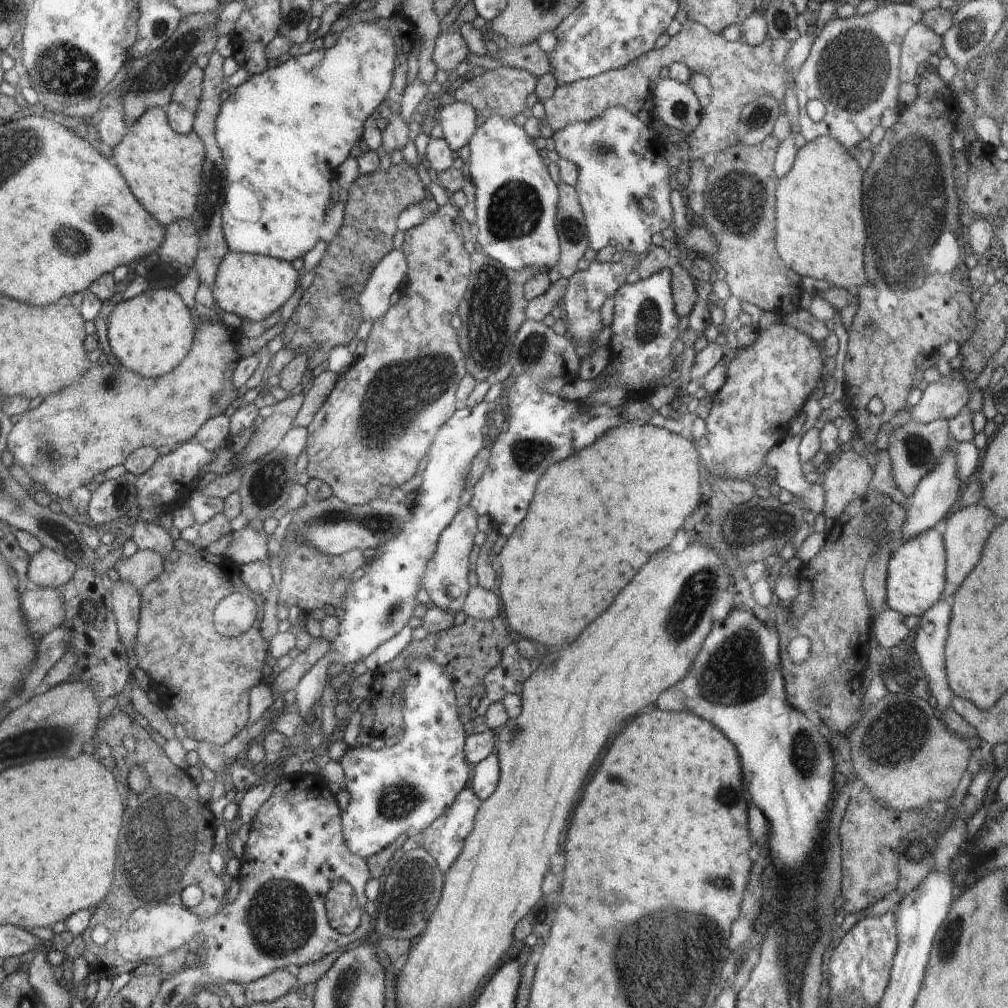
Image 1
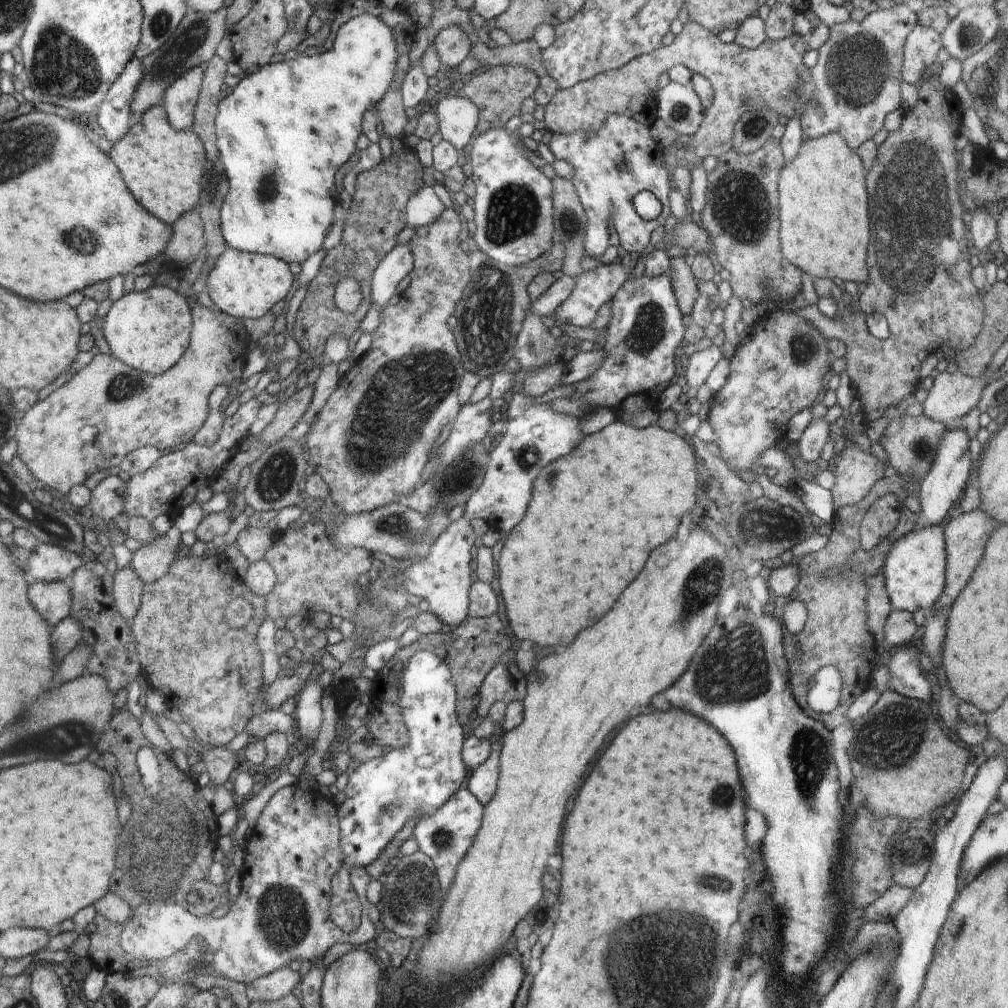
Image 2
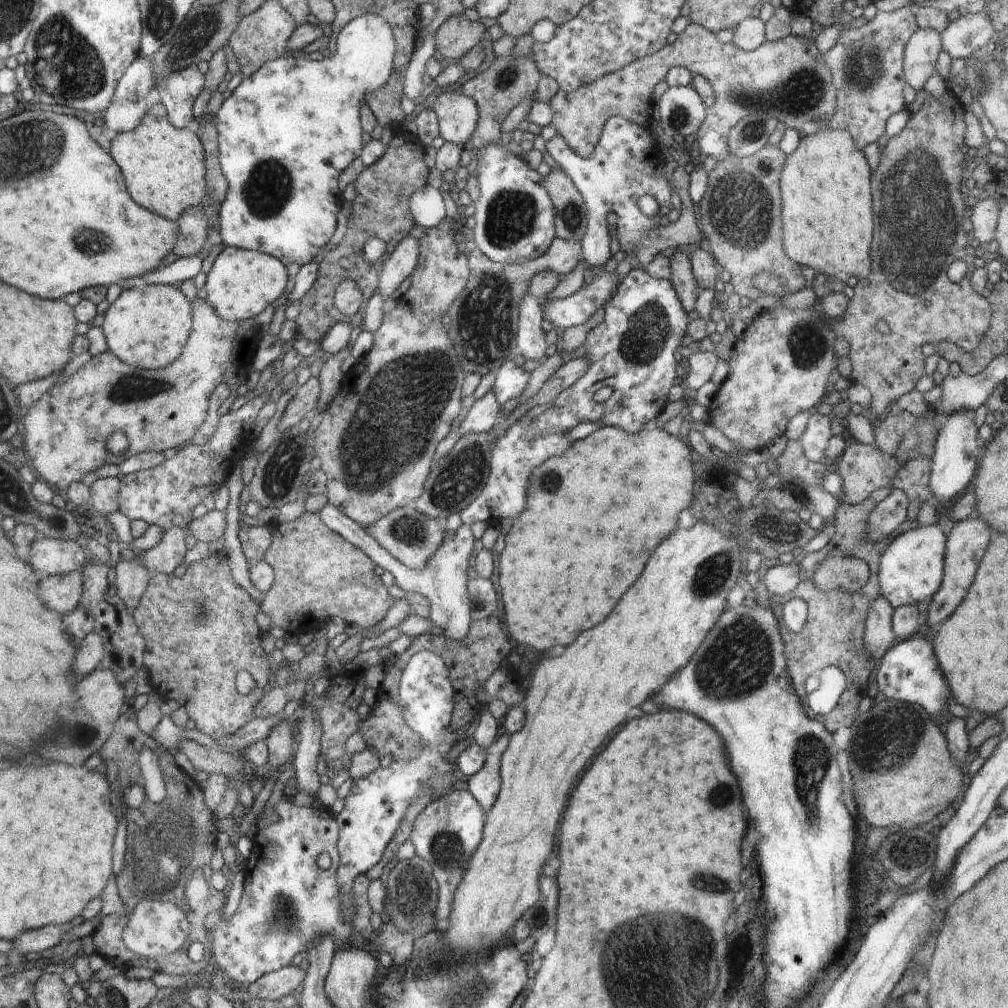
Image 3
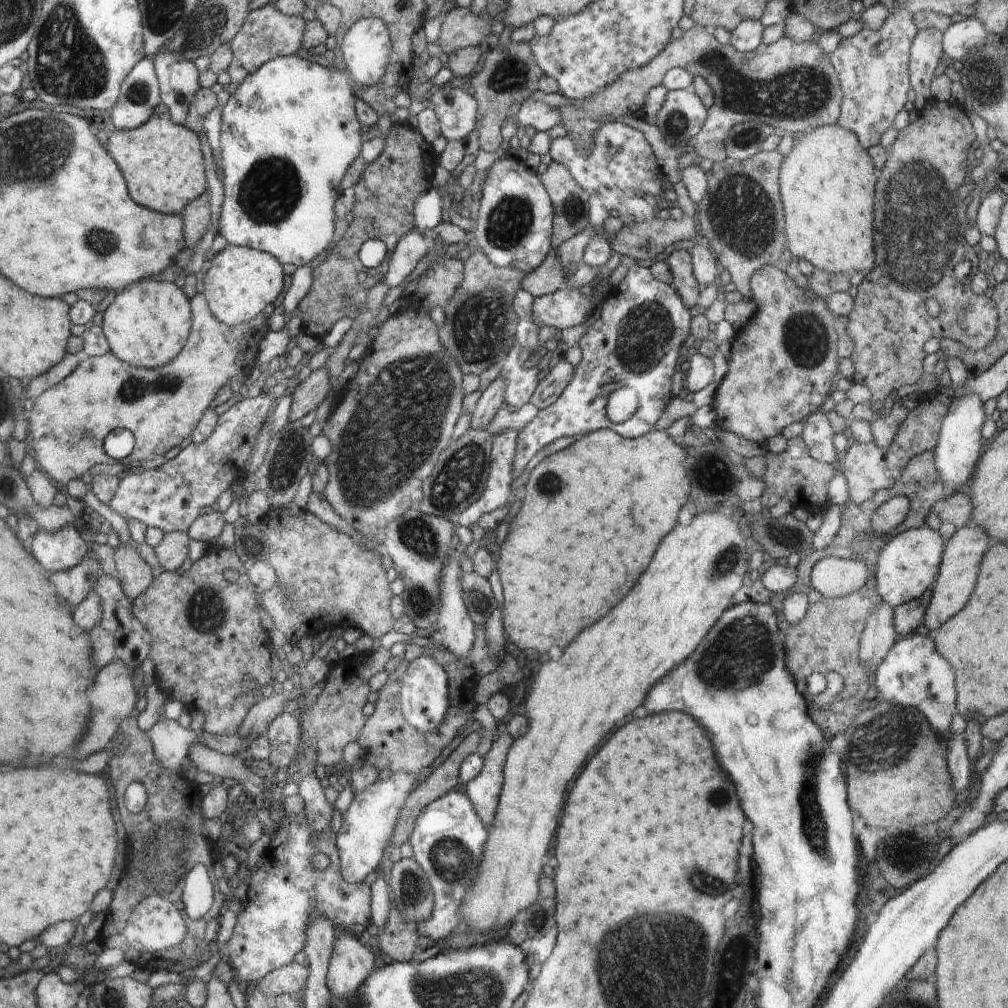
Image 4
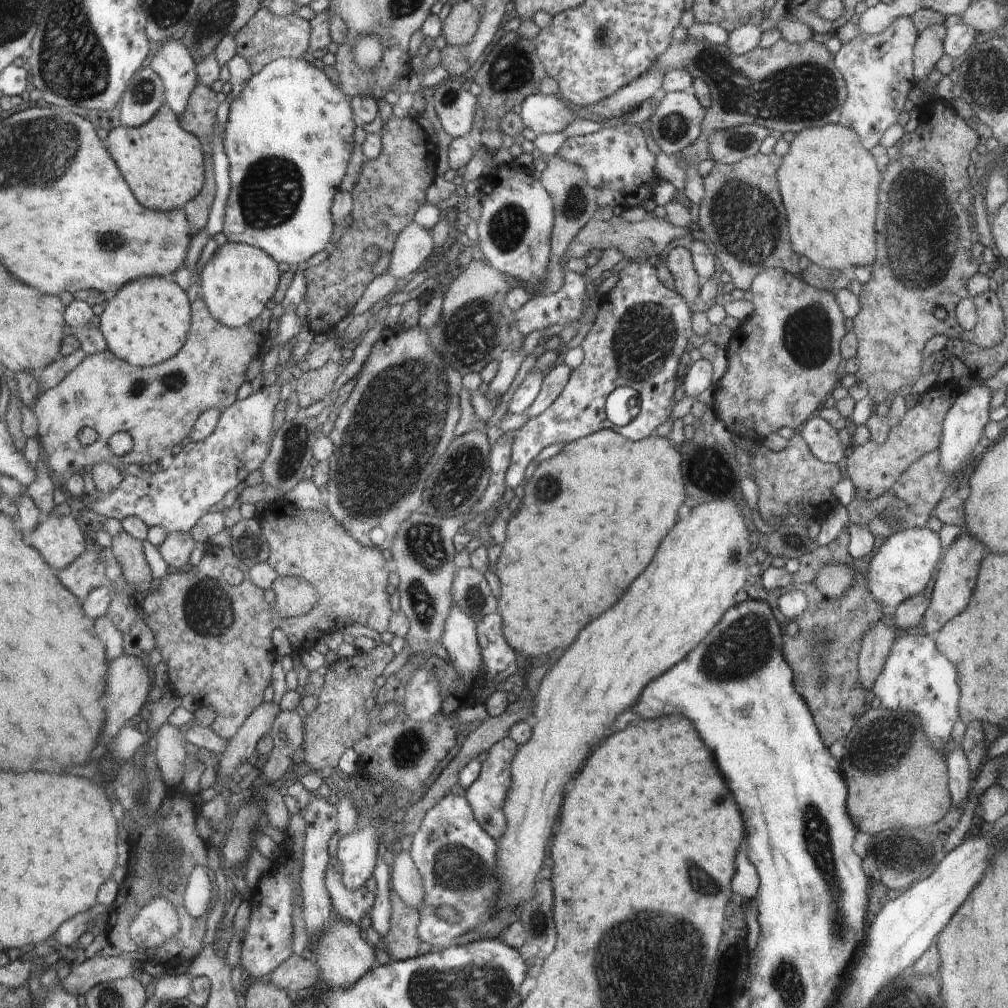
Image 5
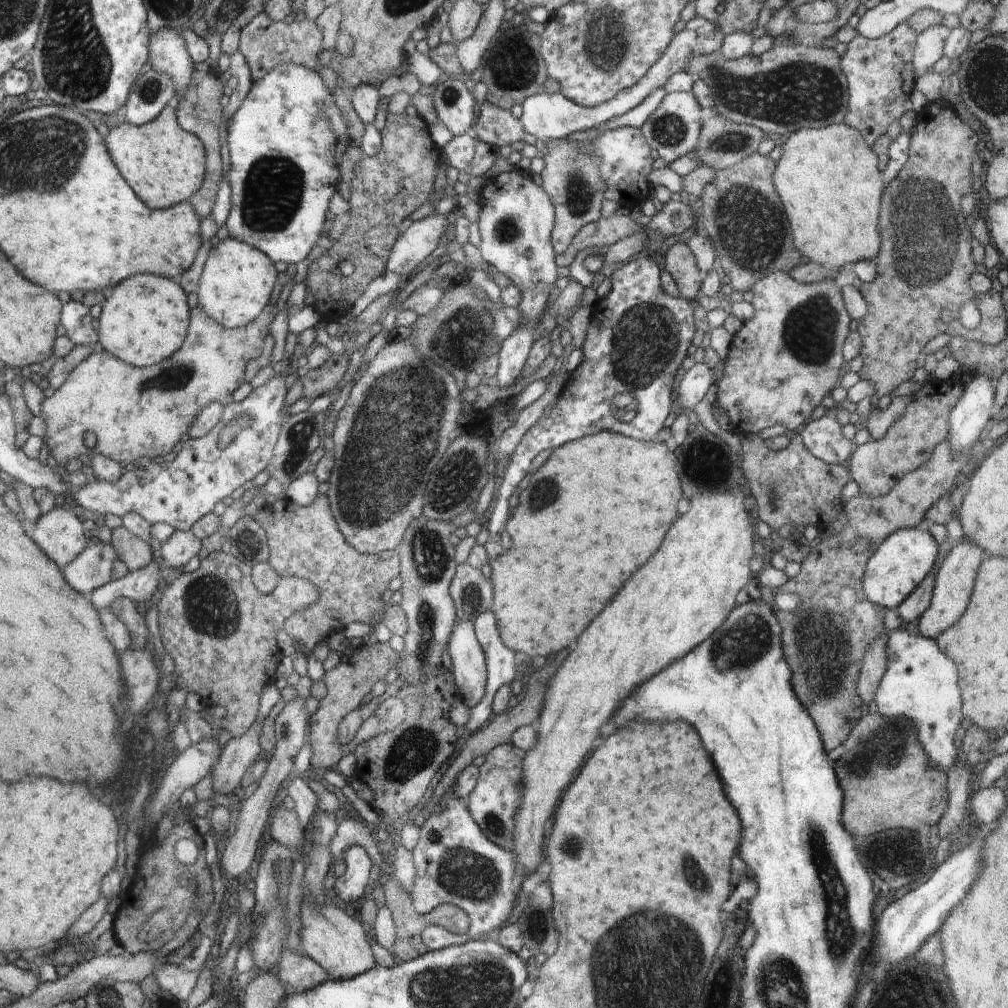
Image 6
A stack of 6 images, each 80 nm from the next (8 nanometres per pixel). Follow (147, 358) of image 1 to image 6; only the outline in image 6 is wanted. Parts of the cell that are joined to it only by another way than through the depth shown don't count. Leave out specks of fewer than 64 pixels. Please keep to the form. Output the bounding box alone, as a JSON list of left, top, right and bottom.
[98,273,190,367]

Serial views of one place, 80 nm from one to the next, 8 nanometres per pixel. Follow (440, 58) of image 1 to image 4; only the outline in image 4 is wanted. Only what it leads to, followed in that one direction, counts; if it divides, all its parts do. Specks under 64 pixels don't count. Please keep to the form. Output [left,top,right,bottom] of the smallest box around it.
[437,7,491,56]

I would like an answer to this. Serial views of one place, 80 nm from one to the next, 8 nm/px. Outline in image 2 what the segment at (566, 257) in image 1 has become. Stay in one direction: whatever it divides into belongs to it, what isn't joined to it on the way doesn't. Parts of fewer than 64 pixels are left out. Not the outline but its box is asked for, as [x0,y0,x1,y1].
[552,175,588,278]

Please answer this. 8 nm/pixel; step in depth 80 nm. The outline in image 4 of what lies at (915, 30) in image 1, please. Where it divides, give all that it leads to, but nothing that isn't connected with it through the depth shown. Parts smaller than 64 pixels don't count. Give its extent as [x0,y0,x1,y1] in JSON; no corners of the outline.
[908,28,943,104]

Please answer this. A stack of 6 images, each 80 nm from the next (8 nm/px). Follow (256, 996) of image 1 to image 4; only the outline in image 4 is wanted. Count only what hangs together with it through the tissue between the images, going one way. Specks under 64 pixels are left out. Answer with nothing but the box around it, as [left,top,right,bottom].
[257,960,309,995]

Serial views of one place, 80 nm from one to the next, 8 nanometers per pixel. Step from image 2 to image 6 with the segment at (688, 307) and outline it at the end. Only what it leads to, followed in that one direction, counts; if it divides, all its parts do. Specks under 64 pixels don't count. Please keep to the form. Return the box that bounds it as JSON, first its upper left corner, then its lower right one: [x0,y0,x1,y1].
[664,242,703,300]

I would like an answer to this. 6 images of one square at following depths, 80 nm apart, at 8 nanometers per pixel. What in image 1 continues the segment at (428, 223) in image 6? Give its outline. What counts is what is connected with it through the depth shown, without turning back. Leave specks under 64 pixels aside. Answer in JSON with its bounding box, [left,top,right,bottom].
[356,250,407,322]

